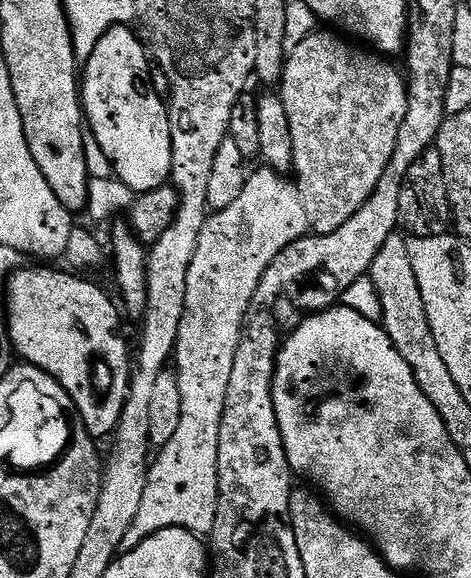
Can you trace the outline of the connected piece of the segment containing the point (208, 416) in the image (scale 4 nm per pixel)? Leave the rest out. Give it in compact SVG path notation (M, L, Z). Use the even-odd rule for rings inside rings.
M261 166L258 172L248 173L243 194L223 210L213 212L199 234L199 246L195 258L187 270L187 298L183 322L179 326L179 338L175 353L176 363L193 364L201 372L201 420L209 427L216 429L221 423L221 411L227 398L227 382L231 382L231 365L235 362L235 350L239 346L241 325L249 309L251 298L261 281L261 273L275 262L275 258L291 242L310 235L307 222L307 210L301 205L301 195L296 183L288 175L276 172L274 168Z

